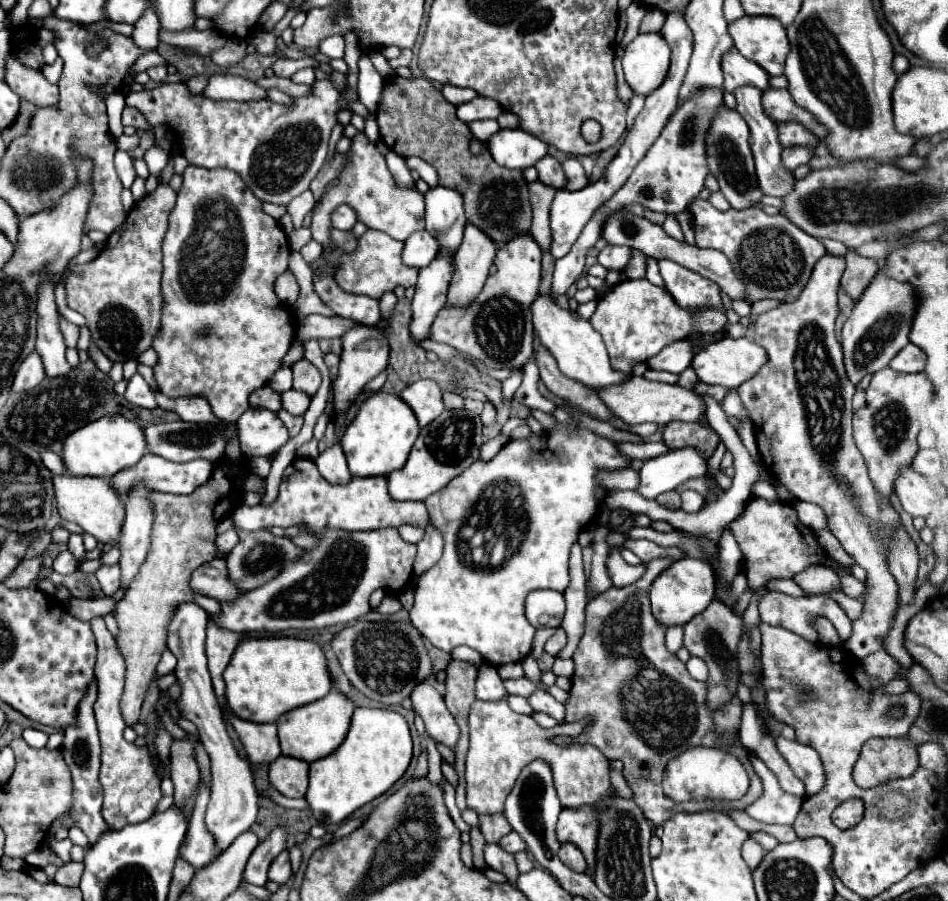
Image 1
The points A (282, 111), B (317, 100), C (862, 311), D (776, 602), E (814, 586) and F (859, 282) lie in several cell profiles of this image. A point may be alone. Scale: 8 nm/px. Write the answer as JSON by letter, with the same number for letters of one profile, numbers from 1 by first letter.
{"A":1,"B":1,"C":2,"D":3,"E":4,"F":5}

